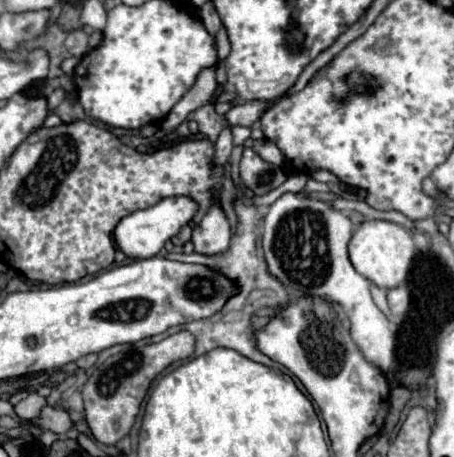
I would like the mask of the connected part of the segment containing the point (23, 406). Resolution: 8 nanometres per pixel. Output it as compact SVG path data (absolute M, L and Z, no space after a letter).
M30 392L24 400L16 404L16 414L18 418L34 418L40 414L40 410L46 406L46 400L38 396L36 392Z

